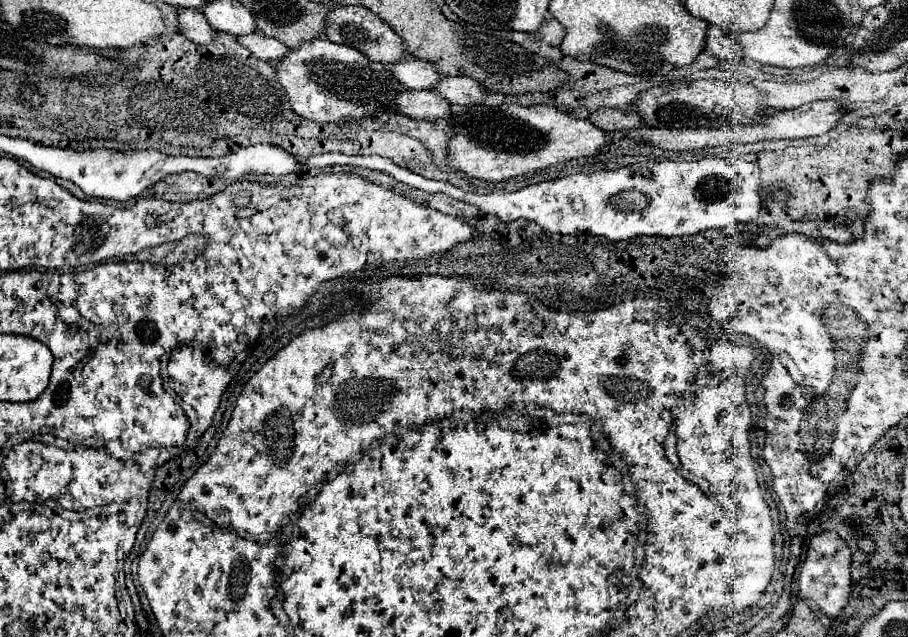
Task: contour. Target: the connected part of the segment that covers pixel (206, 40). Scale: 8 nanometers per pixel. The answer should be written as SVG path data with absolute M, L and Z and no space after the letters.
M179 10L179 30L195 44L211 44L217 34L199 10Z

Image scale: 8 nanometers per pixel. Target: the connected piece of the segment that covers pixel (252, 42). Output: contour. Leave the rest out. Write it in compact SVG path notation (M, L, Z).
M253 32L253 36L239 36L237 40L241 40L245 48L249 48L259 60L265 60L269 64L279 64L291 52L291 48L287 48L283 42L267 38L261 32Z

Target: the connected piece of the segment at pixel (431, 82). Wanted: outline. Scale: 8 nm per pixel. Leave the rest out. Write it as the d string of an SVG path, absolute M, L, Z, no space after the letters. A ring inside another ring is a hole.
M417 58L403 60L401 64L393 64L391 72L409 90L433 90L443 78L443 74L437 70L435 64L423 62L423 60L417 60Z

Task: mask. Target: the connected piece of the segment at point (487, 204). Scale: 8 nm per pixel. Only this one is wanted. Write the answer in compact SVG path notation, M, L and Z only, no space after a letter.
M325 154L325 166L361 166L367 170L379 170L383 174L389 174L397 182L409 184L413 188L425 190L429 194L443 192L451 198L457 198L461 202L473 204L479 210L487 214L499 216L503 222L513 222L519 218L531 220L539 224L545 232L557 232L557 234L581 234L589 232L593 236L605 236L613 242L617 240L629 240L635 236L669 236L682 237L694 236L707 232L707 230L725 230L731 226L741 226L749 224L755 220L761 212L761 194L759 194L759 166L753 162L745 162L743 158L705 158L699 162L641 162L633 166L625 166L619 170L609 170L609 172L593 172L593 174L573 174L533 186L525 186L517 192L511 194L475 194L475 192L463 192L461 188L443 182L443 180L431 180L423 178L407 168L401 168L393 164L387 158L381 156L345 156L345 154Z

